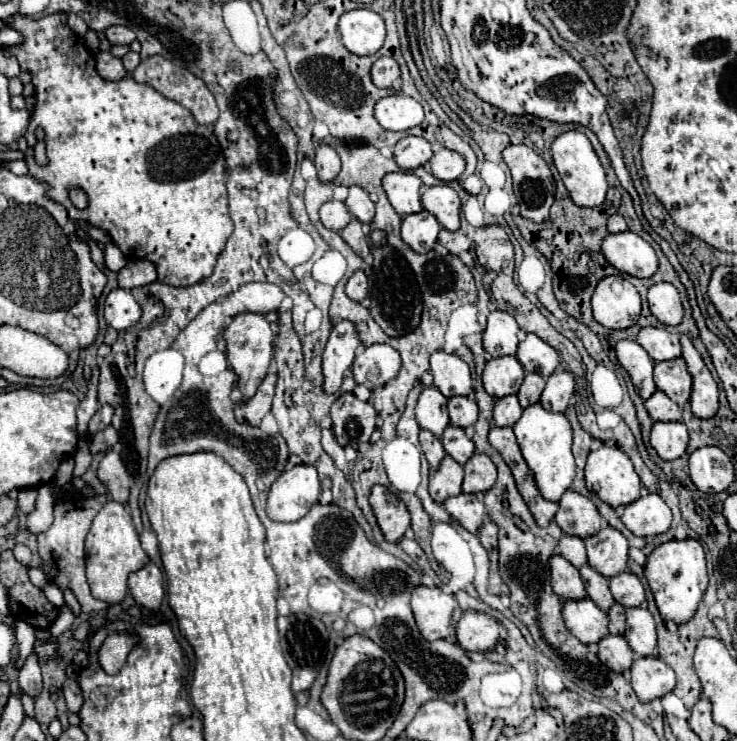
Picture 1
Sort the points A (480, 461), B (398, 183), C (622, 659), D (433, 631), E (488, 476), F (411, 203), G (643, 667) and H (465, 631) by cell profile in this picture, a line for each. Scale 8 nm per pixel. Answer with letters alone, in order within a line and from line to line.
A E
B F
C
D
G
H

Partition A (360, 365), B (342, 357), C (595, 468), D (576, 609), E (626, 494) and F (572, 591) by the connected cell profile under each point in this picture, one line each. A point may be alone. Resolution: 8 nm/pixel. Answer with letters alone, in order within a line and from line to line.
A
B
C E
D
F

